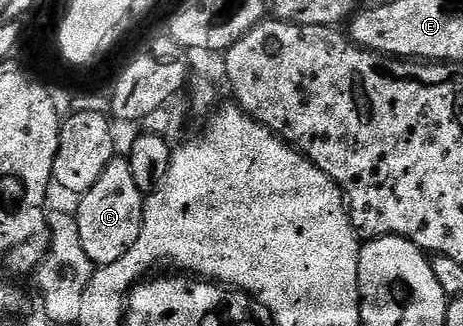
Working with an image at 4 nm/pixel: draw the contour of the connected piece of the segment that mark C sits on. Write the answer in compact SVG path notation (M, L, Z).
M122 155L115 156L114 160L108 163L108 167L104 167L104 175L100 175L100 179L96 179L96 183L88 192L81 194L76 214L80 246L83 247L94 267L111 265L116 263L116 259L124 259L124 255L128 255L132 243L136 243L136 239L140 239L143 204L144 194L140 191L140 187L136 187L136 179L132 179L132 167L129 160Z

